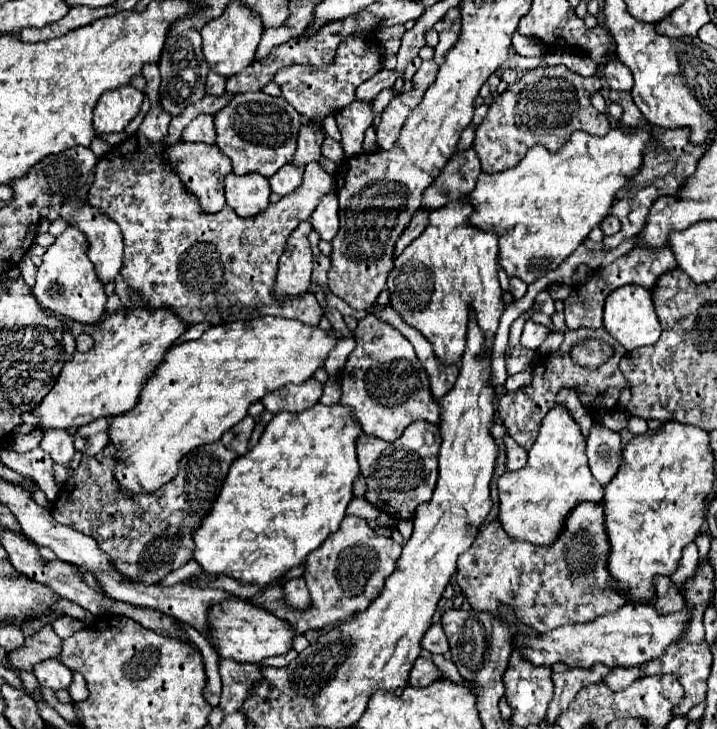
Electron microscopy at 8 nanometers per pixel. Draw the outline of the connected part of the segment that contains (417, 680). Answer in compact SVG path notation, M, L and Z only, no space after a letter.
M417 658L413 670L411 670L411 678L409 678L409 686L429 686L437 680L443 680L445 674L433 664L433 660L427 658Z

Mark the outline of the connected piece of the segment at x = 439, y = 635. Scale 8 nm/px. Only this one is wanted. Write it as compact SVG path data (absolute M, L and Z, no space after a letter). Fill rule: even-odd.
M433 624L425 636L421 638L421 646L425 650L429 650L431 654L445 654L449 650L447 642L445 642L445 632L443 632L443 626L441 624Z

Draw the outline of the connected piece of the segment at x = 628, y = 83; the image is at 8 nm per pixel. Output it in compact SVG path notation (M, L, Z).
M619 60L609 62L609 64L603 68L603 74L605 74L607 86L609 86L611 90L629 92L629 90L633 88L633 76L631 76L629 68L623 66L623 62L619 62Z

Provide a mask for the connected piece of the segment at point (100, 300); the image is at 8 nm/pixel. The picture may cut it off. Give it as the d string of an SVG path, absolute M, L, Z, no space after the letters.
M69 226L61 236L57 236L55 244L47 248L43 254L43 264L37 268L37 282L33 286L33 294L47 310L71 318L81 324L95 324L105 312L105 288L93 270L91 260L87 258L87 238L81 230Z

